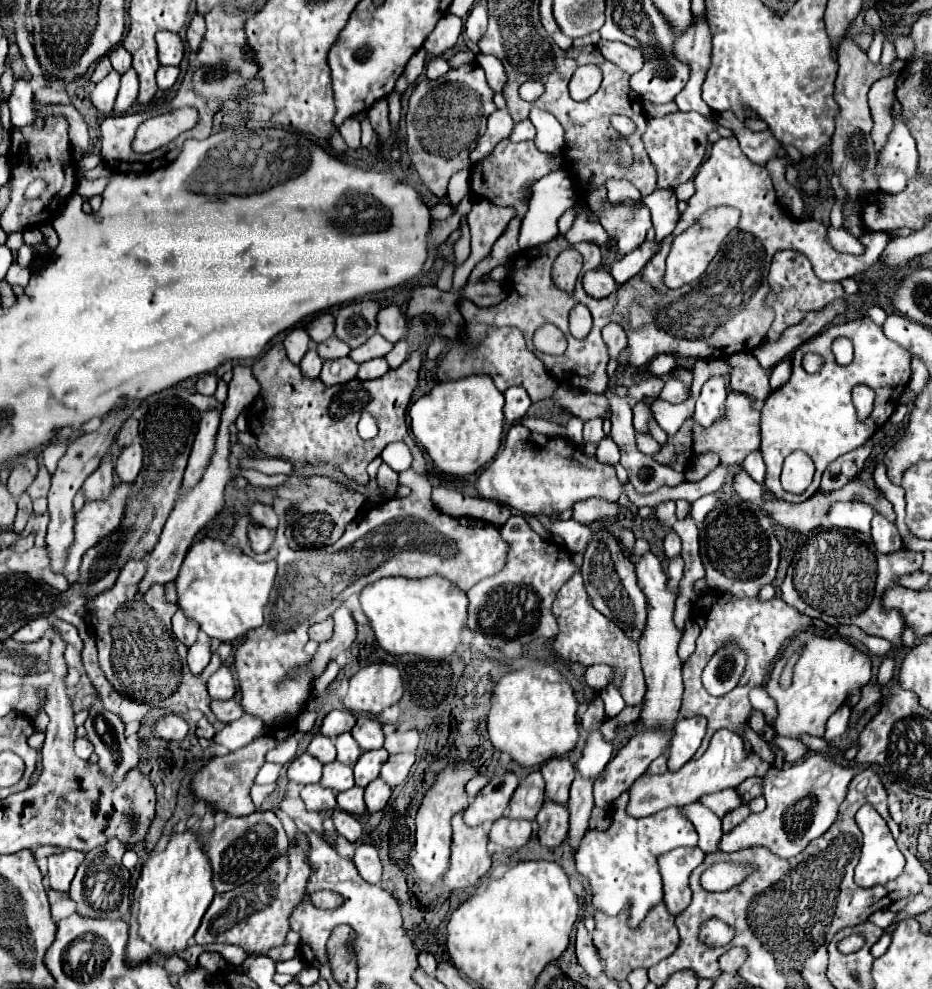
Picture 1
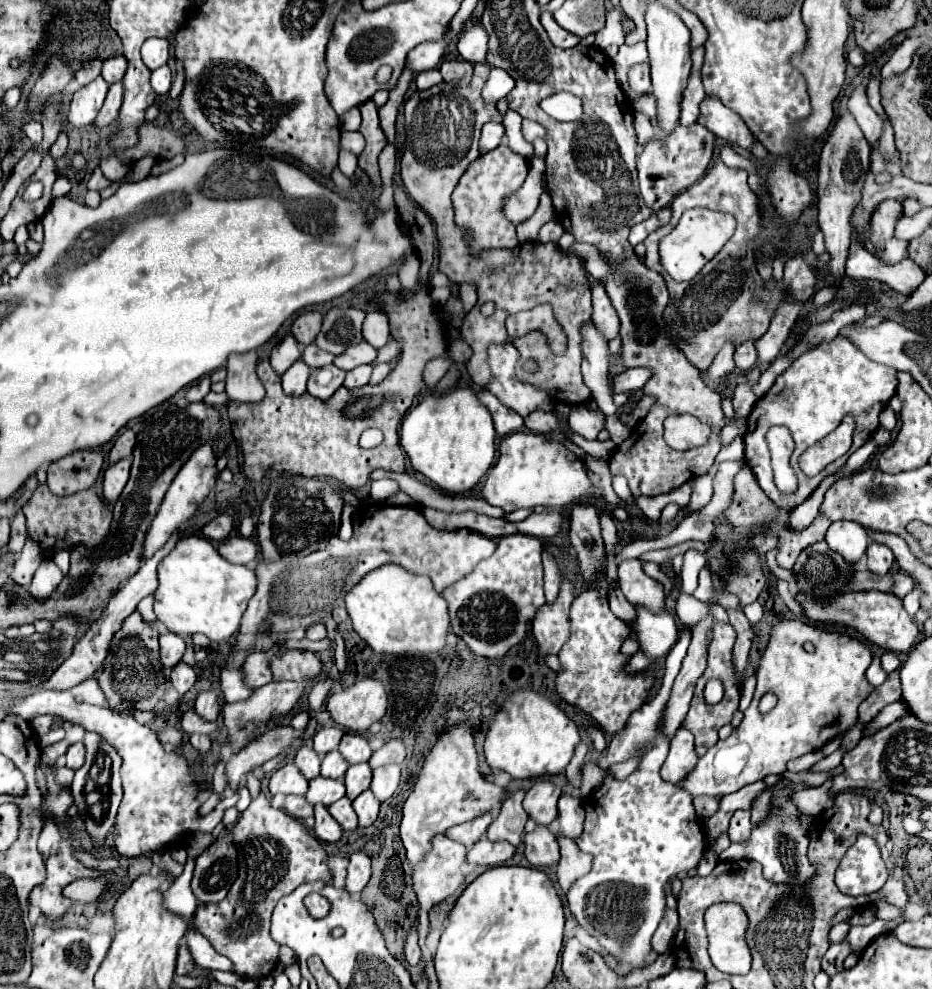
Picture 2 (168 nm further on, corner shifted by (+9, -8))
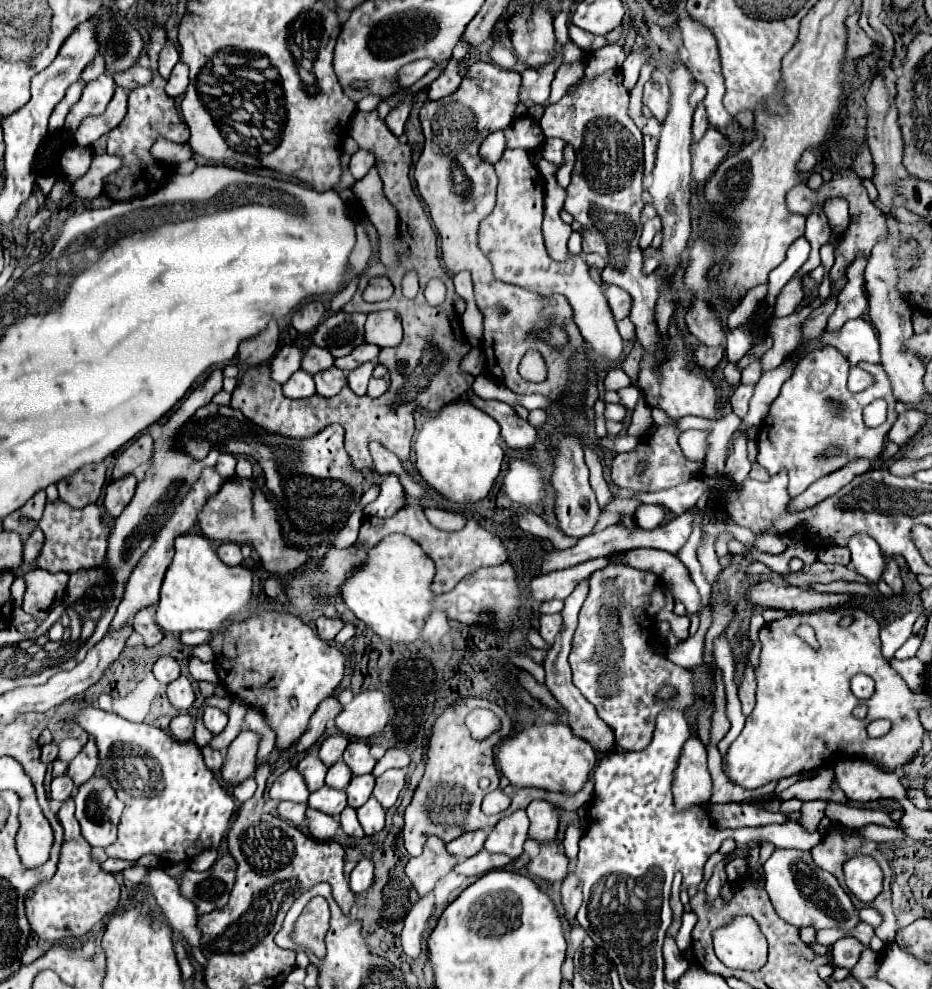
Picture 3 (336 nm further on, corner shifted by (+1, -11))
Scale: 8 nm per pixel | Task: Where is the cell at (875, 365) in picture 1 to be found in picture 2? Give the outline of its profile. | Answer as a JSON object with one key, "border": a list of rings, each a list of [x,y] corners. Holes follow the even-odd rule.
{"border":[[[835,337],[829,343],[821,343],[819,347],[803,353],[799,359],[791,363],[787,371],[783,371],[773,387],[755,403],[751,415],[747,417],[747,433],[743,437],[745,441],[745,463],[747,467],[755,473],[759,487],[765,491],[765,495],[781,509],[787,507],[797,507],[801,505],[821,483],[823,477],[835,473],[839,467],[845,465],[851,453],[855,453],[863,443],[867,443],[873,435],[873,431],[879,427],[879,413],[887,407],[889,399],[895,395],[897,389],[897,371],[893,367],[869,361],[859,353],[859,349],[845,337]],[[851,415],[855,419],[855,433],[853,433],[853,445],[851,449],[827,465],[819,475],[807,477],[799,469],[799,455],[821,441],[827,433],[831,433],[843,417]],[[773,425],[785,425],[789,427],[793,441],[795,441],[795,451],[791,455],[791,467],[797,475],[797,489],[795,493],[781,493],[775,483],[773,483],[773,471],[771,471],[771,461],[769,461],[769,447],[765,441],[765,433]]]}

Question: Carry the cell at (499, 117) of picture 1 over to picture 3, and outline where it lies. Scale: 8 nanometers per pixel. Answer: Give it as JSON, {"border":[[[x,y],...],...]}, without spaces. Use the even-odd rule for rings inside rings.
{"border":[[[501,130],[491,132],[491,134],[483,140],[483,144],[481,144],[481,148],[479,148],[479,154],[481,154],[483,160],[487,160],[489,164],[495,164],[495,162],[501,158],[501,154],[503,154],[505,144],[507,144],[507,140],[505,140],[505,134],[503,134]]]}

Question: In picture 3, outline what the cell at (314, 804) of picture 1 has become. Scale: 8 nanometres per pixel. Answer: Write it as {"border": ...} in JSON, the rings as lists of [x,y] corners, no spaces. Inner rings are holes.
{"border":[[[281,802],[279,804],[279,816],[287,822],[293,822],[295,826],[305,822],[305,812],[307,812],[307,804],[295,804],[295,802]]]}

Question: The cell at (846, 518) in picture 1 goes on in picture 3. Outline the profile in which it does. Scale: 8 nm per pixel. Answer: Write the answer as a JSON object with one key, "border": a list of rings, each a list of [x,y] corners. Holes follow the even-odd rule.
{"border":[[[855,534],[849,538],[847,548],[851,552],[853,568],[867,580],[879,580],[885,568],[885,556],[879,544],[869,534]]]}

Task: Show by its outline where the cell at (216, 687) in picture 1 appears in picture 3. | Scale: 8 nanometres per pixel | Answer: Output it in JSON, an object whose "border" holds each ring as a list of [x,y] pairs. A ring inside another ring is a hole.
{"border":[[[207,706],[207,708],[203,710],[203,722],[205,722],[207,730],[211,730],[213,734],[219,734],[219,732],[223,732],[223,728],[227,726],[227,714],[221,712],[219,708]]]}

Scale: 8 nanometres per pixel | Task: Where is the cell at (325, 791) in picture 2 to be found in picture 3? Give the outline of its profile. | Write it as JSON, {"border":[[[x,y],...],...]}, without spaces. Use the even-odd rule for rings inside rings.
{"border":[[[323,786],[309,796],[309,806],[315,810],[323,810],[329,816],[339,816],[341,810],[347,806],[345,790],[335,790],[329,786]]]}

